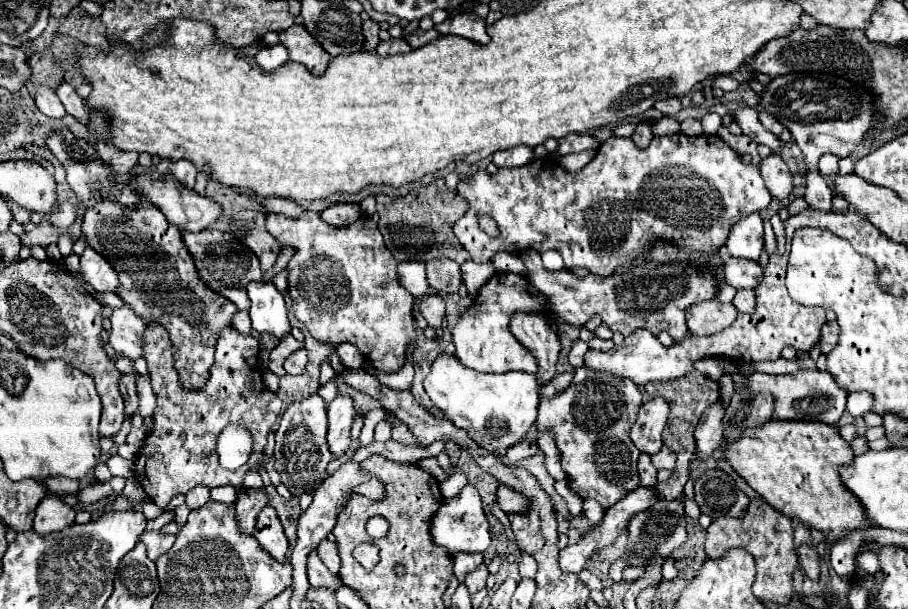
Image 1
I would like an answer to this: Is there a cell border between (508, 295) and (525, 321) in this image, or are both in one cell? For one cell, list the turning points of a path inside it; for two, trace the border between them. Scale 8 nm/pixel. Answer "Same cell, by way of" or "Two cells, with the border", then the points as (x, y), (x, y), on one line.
Two cells, with the border (534, 373), (538, 371), (537, 361), (534, 361), (530, 353), (510, 333), (510, 319), (518, 311), (538, 312), (545, 315), (556, 331), (560, 332)

